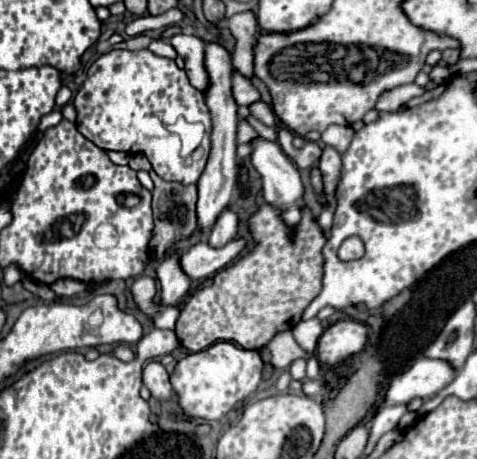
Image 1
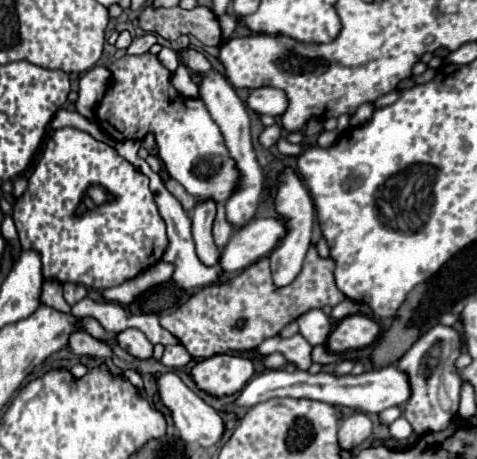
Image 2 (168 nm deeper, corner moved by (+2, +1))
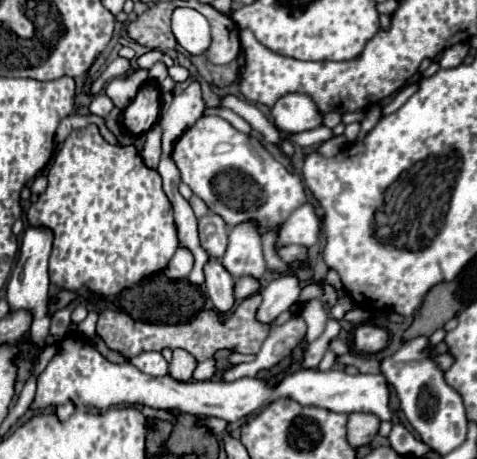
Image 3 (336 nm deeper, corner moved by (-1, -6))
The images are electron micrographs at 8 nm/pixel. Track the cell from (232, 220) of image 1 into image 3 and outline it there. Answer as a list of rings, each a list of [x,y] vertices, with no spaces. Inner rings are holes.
[[[207,213],[199,219],[199,237],[203,249],[211,255],[221,259],[227,249],[227,237],[229,237],[229,225],[223,221],[223,217],[215,213]]]

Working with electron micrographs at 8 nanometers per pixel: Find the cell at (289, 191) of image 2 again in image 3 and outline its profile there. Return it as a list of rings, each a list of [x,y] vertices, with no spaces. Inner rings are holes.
[[[293,271],[277,275],[267,287],[261,289],[263,303],[257,311],[257,319],[261,323],[273,323],[283,311],[287,311],[297,301],[299,291],[301,285]]]

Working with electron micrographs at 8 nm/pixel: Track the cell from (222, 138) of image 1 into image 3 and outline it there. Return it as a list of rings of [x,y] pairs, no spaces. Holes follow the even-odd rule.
[[[209,259],[205,265],[205,285],[207,293],[219,313],[227,313],[233,307],[233,275],[221,265],[219,259]]]

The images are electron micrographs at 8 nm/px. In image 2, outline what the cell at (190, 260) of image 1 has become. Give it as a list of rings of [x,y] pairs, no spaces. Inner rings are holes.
[[[256,218],[256,220],[252,220],[250,224],[240,228],[238,232],[234,232],[230,236],[230,242],[222,248],[222,256],[220,256],[222,270],[224,272],[236,272],[236,270],[248,268],[258,258],[268,256],[284,236],[286,236],[286,220],[284,218]]]

